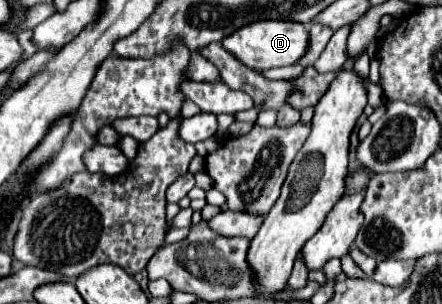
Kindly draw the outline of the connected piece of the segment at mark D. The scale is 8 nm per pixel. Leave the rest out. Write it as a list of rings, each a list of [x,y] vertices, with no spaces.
[[[267,19],[267,21],[255,21],[249,23],[231,35],[227,35],[221,45],[235,55],[243,65],[251,69],[273,69],[273,67],[285,67],[295,65],[297,59],[305,53],[309,41],[309,33],[305,25],[299,25],[297,21],[281,21],[281,19]]]

